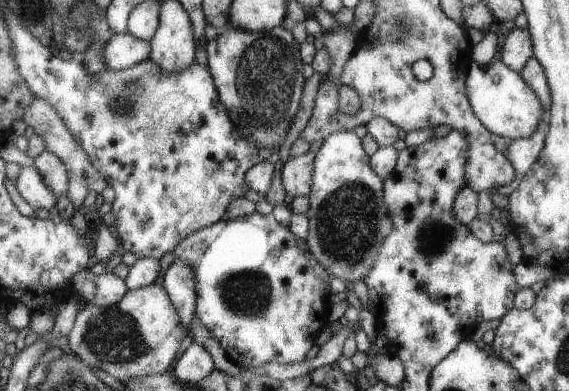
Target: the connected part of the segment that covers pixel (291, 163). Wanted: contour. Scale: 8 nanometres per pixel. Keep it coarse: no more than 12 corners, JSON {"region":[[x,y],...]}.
{"region":[[312,151],[288,157],[281,183],[293,197],[309,196]]}

